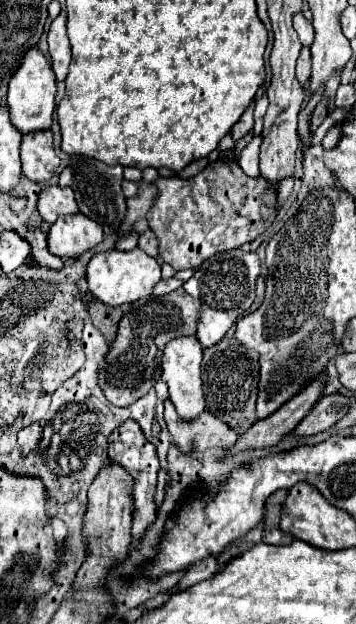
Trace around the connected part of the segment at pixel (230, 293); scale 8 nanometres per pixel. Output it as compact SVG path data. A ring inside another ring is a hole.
M231 249L217 253L193 273L193 277L183 285L185 293L201 301L201 319L197 327L197 339L203 347L213 347L223 339L233 323L245 315L255 299L255 279L261 273L259 257L255 253L245 253L241 249Z

